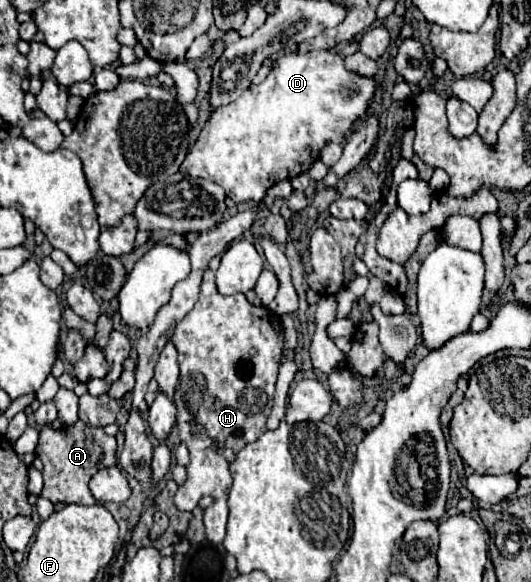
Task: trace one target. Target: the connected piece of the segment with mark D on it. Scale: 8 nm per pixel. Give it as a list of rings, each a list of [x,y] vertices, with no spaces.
[[[282,52],[278,54],[274,68],[270,70],[264,82],[252,84],[236,102],[222,108],[220,114],[212,114],[210,122],[206,122],[196,142],[188,150],[180,172],[220,184],[226,190],[226,196],[234,202],[260,202],[272,184],[308,172],[310,164],[318,160],[318,154],[324,144],[340,144],[352,124],[366,114],[374,92],[376,80],[346,70],[344,60],[338,52]]]

